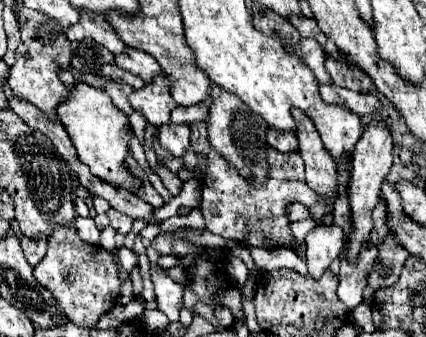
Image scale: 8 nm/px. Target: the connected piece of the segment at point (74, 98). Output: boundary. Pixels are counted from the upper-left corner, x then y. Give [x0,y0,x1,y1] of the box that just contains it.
[56,82,140,190]

